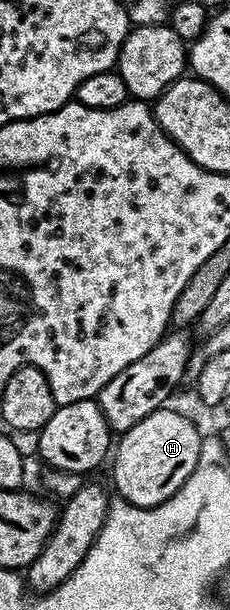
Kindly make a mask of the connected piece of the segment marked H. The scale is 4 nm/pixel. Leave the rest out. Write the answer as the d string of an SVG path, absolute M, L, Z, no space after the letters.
M169 408L156 409L151 415L147 415L147 419L139 419L139 423L135 423L135 427L120 434L118 441L121 442L118 445L116 442L115 452L111 457L113 481L117 484L118 491L121 492L118 494L124 500L144 509L161 505L168 497L175 495L175 491L179 491L179 487L183 487L183 483L187 483L191 471L195 471L195 467L199 463L202 430L197 430L197 425L191 418L184 417L183 414L176 413L175 410Z

